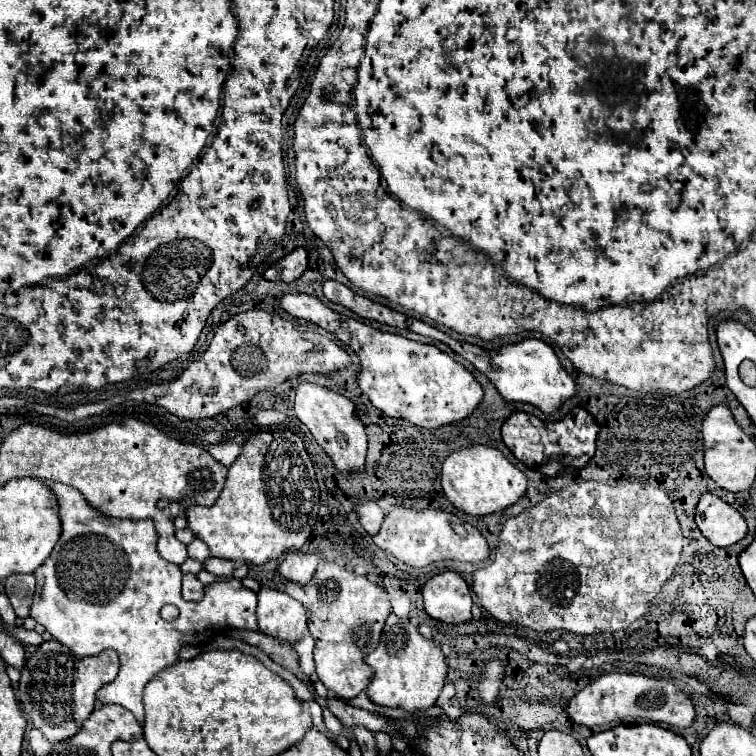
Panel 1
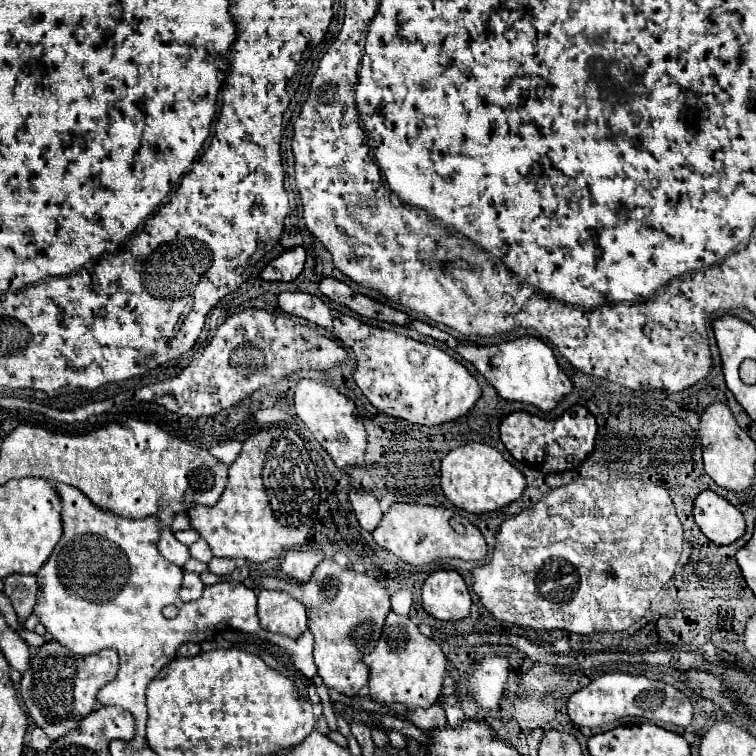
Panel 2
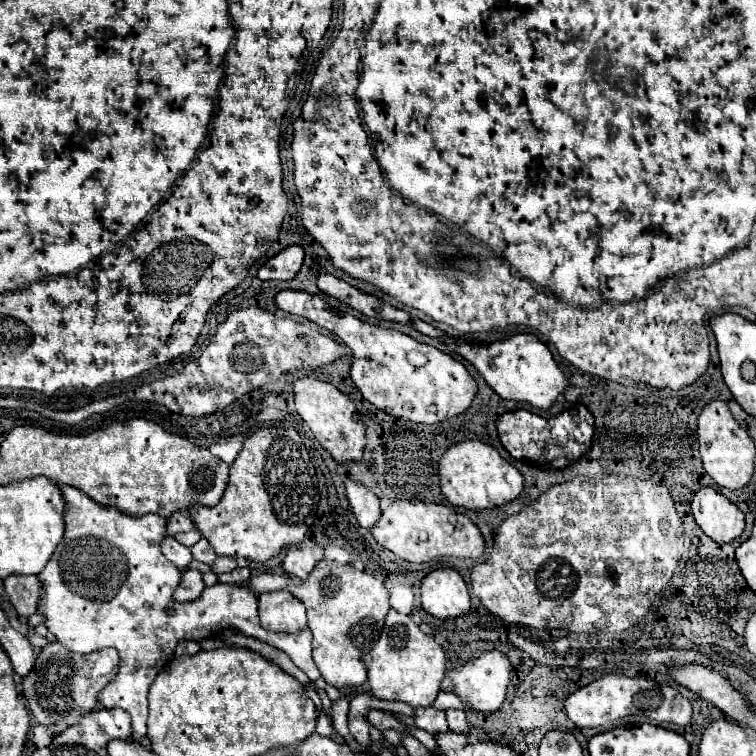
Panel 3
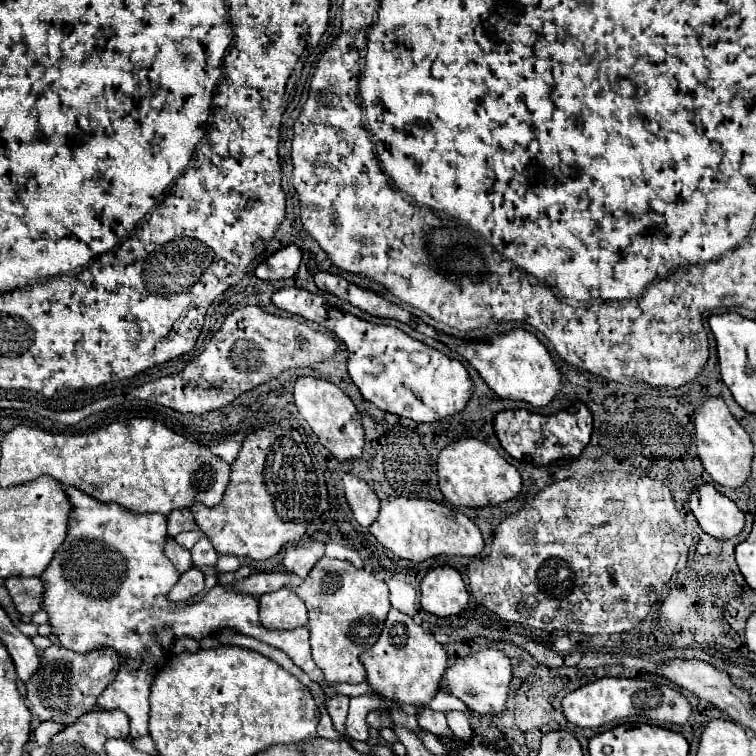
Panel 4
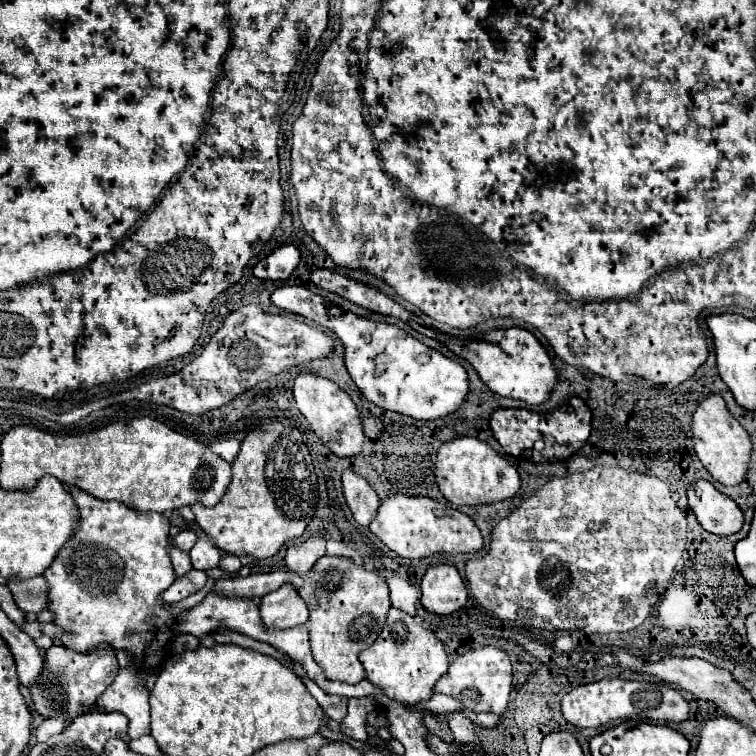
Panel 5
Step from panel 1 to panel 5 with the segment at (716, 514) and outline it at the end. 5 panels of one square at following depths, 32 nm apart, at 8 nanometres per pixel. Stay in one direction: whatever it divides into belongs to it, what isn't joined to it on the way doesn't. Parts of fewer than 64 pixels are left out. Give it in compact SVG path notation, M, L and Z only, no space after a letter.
M696 480L688 486L688 504L704 530L716 536L730 536L744 524L738 504L716 490L708 480Z

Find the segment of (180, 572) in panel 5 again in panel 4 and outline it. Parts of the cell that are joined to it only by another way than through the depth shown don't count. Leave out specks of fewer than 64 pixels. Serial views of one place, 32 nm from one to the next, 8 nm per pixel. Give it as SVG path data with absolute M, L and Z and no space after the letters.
M166 542L166 556L172 560L172 564L176 566L178 574L188 572L188 568L192 568L192 560L190 560L190 552L186 548L180 548L176 542Z

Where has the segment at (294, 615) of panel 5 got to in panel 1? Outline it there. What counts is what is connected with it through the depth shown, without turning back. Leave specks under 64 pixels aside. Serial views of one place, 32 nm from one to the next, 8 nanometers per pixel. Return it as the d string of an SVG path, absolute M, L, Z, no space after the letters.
M260 588L258 592L258 626L268 636L296 642L308 630L304 606L286 592Z

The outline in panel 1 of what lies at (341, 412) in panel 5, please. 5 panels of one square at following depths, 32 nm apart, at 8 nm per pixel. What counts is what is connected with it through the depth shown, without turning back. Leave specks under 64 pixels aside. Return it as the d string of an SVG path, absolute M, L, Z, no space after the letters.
M300 382L296 388L294 410L300 422L312 432L314 440L324 448L324 452L332 458L332 462L340 472L346 474L364 468L366 432L364 432L364 424L358 420L354 412L354 402L350 398L316 382Z

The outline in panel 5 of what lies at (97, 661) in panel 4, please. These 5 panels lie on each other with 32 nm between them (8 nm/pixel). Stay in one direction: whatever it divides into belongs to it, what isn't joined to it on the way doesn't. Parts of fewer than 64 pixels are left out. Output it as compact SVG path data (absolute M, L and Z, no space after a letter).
M52 646L46 650L46 672L32 684L32 702L38 714L52 716L54 712L66 712L68 716L78 716L88 710L88 706L114 682L120 666L112 648L92 650L90 654L78 654L64 646Z

